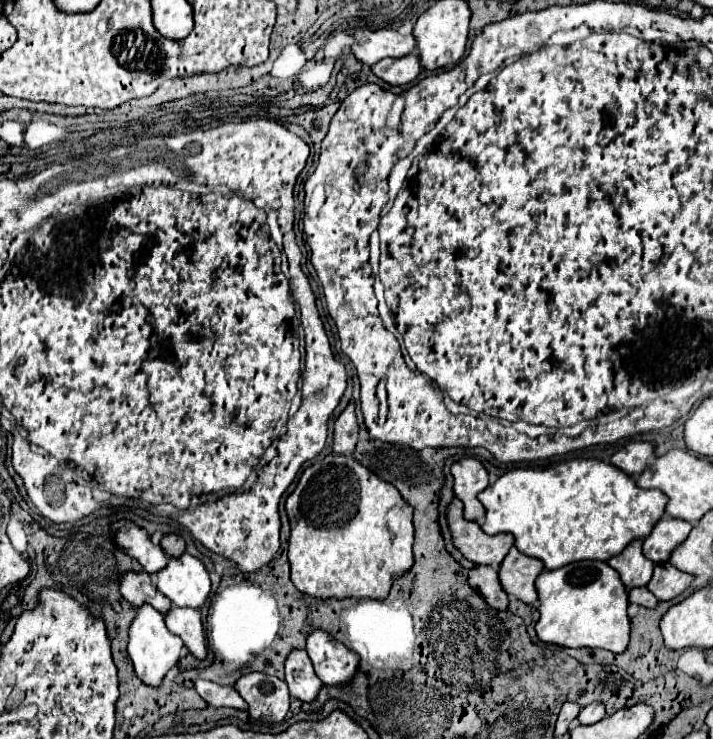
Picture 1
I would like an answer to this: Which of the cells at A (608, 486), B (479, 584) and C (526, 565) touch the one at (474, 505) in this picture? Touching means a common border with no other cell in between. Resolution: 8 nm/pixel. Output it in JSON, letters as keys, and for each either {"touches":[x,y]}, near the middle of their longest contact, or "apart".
{"A":{"touches":[481,502]},"B":"apart","C":"apart"}

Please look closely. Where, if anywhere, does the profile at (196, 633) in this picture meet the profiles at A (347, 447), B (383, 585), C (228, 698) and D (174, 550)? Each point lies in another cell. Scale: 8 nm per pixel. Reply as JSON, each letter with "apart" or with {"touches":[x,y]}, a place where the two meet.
{"A":"apart","B":"apart","C":"apart","D":"apart"}

